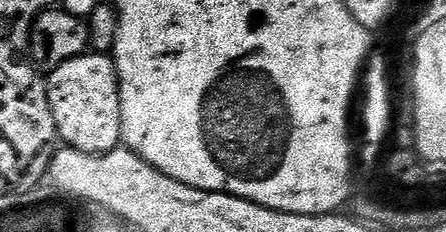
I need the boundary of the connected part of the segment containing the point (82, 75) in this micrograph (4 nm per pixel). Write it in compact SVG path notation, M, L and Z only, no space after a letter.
M109 54L76 56L48 73L51 114L62 145L101 156L121 144L121 103L117 66Z

